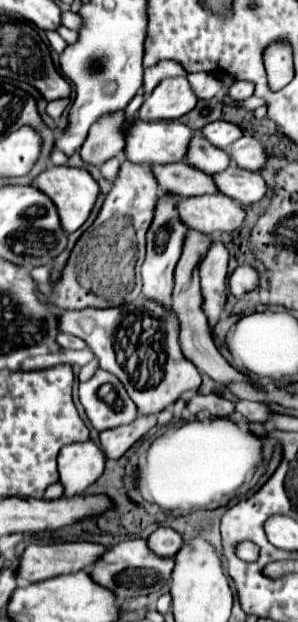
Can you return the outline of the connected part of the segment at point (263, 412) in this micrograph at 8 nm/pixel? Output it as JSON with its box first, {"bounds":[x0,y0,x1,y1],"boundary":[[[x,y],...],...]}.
{"bounds":[236,400,268,422],"boundary":[[[238,400],[236,408],[238,414],[242,414],[250,422],[268,422],[268,406],[262,402],[248,402],[248,400]]]}

